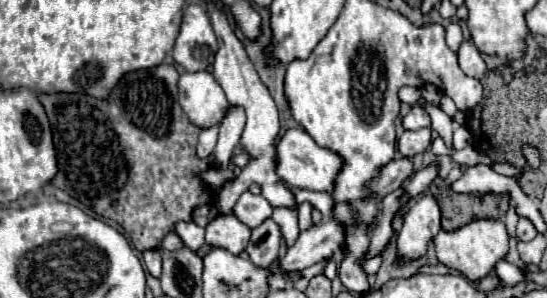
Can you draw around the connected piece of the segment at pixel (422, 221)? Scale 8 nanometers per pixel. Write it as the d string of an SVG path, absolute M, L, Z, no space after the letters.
M426 192L404 216L404 224L398 234L398 256L422 256L426 252L426 246L440 232L440 228L440 206L436 198Z

